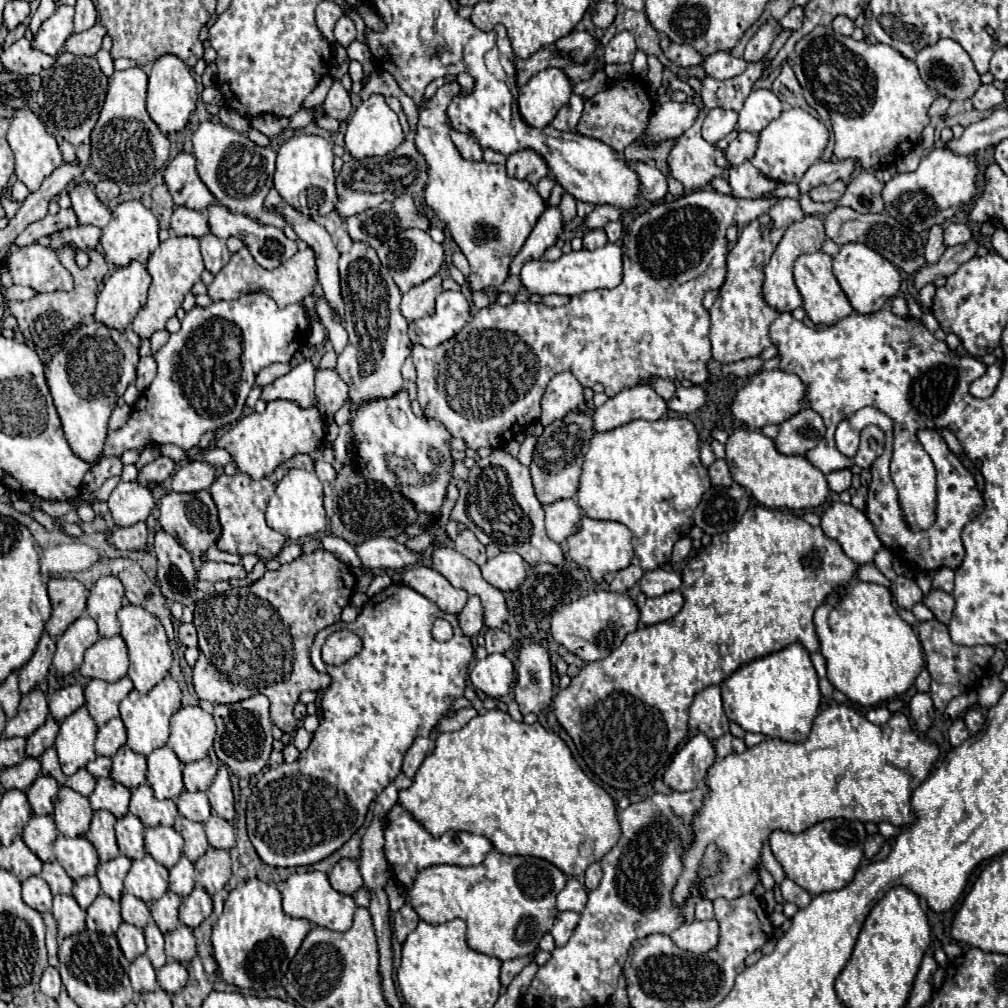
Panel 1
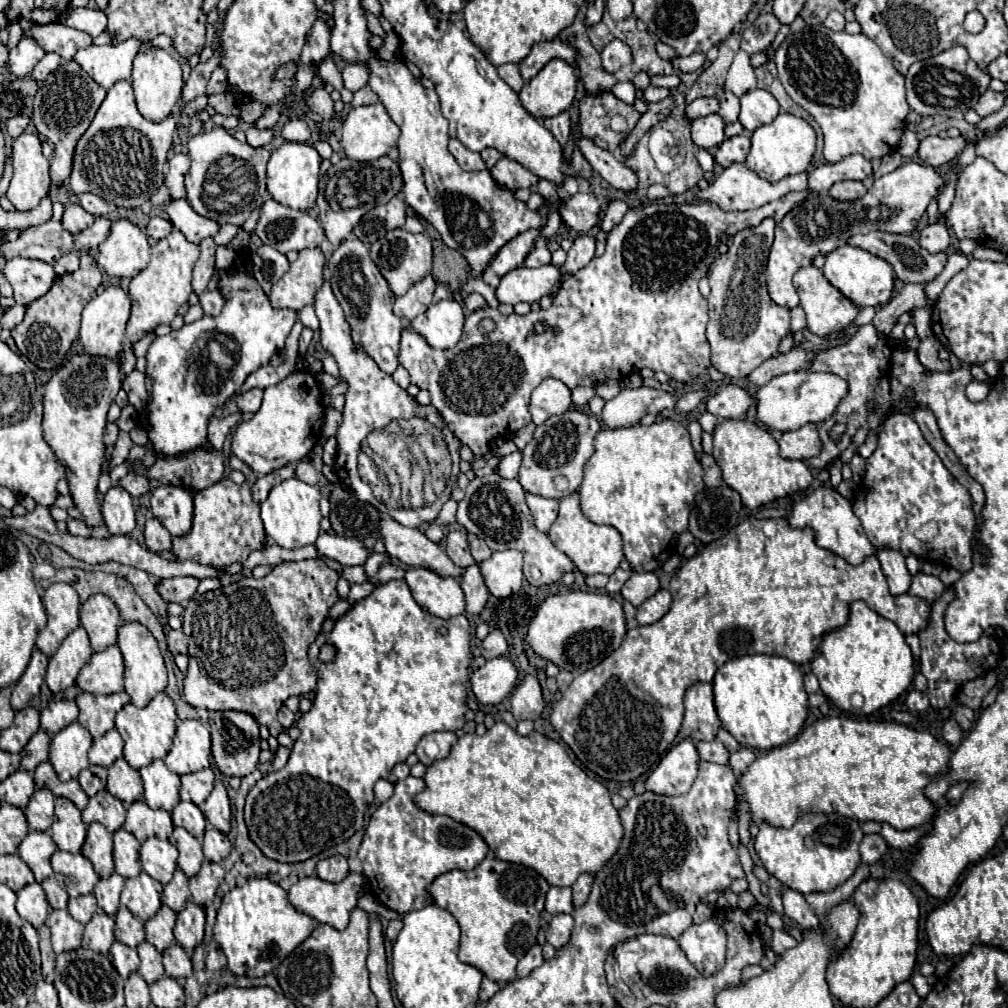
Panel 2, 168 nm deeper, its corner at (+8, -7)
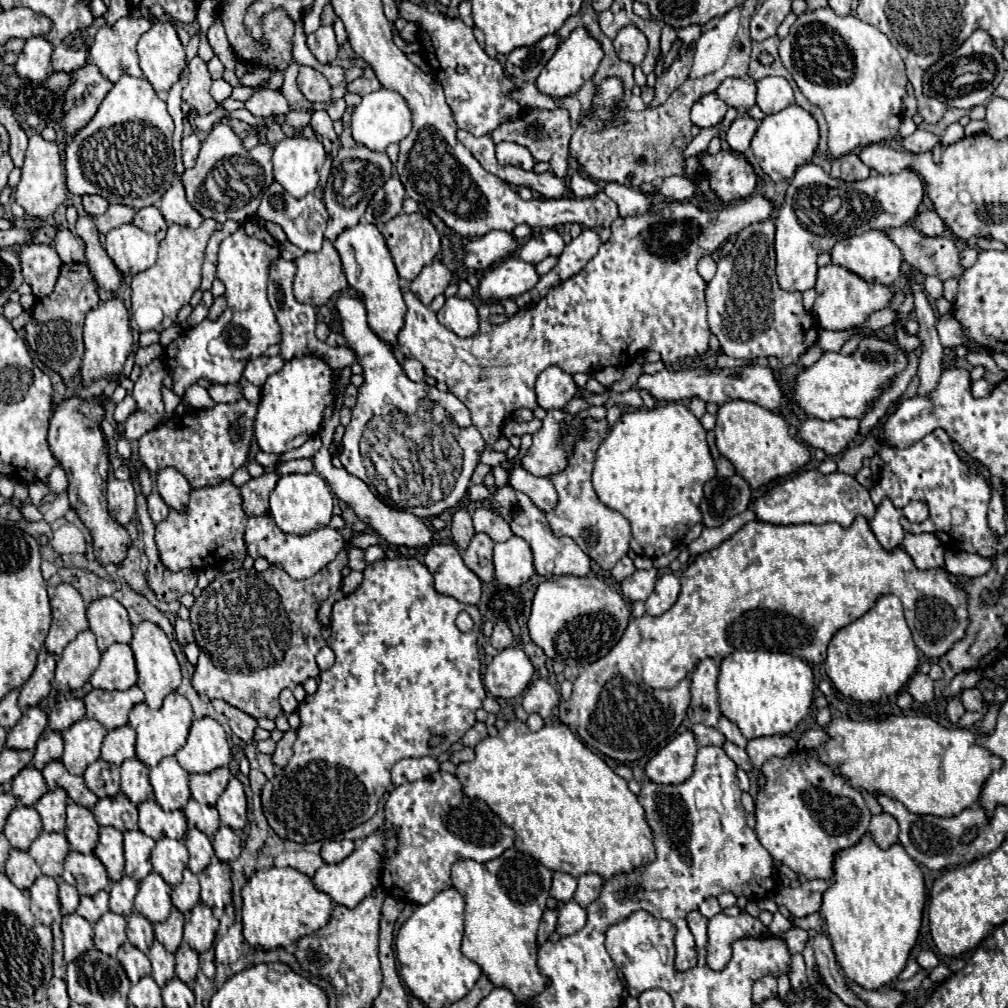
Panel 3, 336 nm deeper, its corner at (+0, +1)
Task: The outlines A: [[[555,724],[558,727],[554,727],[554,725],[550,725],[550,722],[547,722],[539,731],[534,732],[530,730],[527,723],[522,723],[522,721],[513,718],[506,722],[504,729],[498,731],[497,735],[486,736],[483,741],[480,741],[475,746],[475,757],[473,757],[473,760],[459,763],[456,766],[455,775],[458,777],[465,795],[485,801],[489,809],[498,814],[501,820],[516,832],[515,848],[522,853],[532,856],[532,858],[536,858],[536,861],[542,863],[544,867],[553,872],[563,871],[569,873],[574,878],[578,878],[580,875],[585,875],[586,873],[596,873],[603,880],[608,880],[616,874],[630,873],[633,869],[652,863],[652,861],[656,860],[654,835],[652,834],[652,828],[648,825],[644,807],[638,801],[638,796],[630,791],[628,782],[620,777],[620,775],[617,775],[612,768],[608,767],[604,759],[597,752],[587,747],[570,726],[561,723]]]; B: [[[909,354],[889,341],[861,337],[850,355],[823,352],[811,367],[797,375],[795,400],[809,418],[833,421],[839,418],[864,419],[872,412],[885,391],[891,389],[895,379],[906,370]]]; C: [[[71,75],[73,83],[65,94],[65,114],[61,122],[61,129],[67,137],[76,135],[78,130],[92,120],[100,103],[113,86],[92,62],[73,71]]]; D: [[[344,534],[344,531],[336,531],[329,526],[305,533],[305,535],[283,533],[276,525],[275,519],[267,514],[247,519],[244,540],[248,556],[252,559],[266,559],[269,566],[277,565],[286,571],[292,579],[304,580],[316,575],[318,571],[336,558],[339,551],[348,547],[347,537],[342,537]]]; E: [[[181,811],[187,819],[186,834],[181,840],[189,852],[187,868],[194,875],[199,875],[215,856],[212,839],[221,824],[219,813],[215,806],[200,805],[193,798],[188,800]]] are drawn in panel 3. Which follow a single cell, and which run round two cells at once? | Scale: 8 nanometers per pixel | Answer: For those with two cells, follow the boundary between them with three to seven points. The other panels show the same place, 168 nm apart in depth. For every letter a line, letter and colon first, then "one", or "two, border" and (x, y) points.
A: one
B: one
C: one
D: one
E: two, border (187, 824), (193, 824), (211, 839)

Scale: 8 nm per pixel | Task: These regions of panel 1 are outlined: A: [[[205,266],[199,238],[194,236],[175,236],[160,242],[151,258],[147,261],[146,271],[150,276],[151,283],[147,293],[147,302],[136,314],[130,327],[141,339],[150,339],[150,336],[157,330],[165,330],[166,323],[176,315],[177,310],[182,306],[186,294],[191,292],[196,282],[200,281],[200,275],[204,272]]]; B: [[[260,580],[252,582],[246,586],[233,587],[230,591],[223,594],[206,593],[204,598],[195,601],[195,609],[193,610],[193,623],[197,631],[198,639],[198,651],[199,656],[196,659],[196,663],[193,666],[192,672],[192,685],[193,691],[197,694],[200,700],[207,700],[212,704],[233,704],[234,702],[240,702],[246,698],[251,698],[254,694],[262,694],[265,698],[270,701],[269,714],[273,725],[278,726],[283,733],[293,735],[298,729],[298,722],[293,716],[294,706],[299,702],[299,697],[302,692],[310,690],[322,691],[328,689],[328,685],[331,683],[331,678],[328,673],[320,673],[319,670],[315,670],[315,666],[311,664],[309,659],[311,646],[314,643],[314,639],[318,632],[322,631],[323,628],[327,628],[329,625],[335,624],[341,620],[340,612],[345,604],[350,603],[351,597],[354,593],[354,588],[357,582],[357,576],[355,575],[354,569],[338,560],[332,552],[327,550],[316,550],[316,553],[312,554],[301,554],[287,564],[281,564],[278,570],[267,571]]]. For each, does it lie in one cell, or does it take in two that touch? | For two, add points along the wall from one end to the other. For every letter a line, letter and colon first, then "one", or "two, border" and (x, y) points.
A: one
B: one

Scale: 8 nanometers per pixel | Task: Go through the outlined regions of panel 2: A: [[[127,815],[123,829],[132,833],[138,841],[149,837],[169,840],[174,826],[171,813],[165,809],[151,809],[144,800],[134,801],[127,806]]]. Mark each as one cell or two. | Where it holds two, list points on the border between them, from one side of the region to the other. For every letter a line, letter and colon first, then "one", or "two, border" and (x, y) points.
A: one

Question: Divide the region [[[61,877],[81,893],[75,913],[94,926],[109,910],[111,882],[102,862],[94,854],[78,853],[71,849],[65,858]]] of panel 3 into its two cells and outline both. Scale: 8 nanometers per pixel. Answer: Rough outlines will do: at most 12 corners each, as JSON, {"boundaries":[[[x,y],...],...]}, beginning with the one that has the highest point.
{"boundaries":[[[71,849],[61,876],[81,896],[109,892],[111,882],[94,854]],[[109,892],[81,896],[75,911],[94,926],[109,910]]]}

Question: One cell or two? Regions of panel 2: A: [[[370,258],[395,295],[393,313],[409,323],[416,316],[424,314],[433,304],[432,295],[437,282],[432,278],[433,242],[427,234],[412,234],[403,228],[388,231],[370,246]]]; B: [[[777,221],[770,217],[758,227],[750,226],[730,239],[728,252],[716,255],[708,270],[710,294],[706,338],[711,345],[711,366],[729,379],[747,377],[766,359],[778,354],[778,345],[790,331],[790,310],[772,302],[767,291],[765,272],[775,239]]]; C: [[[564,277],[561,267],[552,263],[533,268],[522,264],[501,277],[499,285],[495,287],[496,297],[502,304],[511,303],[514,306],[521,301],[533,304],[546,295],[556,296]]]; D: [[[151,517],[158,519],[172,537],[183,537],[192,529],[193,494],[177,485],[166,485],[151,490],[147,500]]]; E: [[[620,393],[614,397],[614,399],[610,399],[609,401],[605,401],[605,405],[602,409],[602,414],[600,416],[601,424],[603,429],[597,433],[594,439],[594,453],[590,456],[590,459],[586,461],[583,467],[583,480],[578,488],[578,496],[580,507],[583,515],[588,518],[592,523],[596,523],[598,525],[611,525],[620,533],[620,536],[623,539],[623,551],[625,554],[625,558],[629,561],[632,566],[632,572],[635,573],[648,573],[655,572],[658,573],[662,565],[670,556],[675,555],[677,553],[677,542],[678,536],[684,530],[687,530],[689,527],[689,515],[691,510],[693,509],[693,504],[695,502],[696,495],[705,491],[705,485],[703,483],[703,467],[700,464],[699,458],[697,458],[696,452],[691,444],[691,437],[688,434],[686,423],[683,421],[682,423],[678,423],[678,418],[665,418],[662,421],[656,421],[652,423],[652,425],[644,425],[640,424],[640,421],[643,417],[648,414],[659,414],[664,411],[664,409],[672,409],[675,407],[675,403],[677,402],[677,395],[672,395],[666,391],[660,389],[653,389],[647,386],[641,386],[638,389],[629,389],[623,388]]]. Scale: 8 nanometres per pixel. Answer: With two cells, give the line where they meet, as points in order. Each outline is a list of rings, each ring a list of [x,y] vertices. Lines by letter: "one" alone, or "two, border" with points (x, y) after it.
A: two, border (430, 274), (426, 274), (406, 292), (395, 297)
B: one
C: one
D: one
E: two, border (639, 424), (626, 428), (603, 428)

